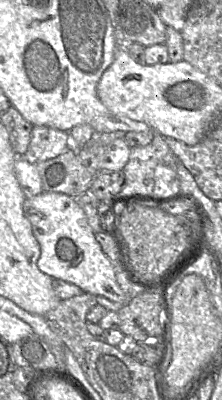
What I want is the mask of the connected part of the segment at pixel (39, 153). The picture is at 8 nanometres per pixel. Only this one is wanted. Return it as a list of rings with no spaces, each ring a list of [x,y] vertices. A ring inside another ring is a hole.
[[[33,126],[29,148],[24,155],[18,155],[18,157],[24,157],[36,163],[38,161],[53,159],[71,148],[70,132],[61,131],[48,126]]]

